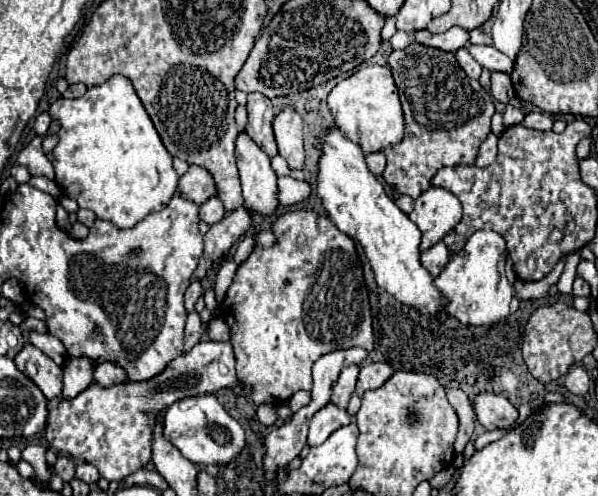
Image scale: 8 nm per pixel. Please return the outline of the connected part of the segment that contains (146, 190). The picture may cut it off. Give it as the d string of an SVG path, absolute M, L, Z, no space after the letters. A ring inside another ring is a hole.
M113 76L109 82L89 88L81 98L59 98L51 104L51 118L61 122L59 144L53 150L55 180L61 186L61 192L73 198L79 208L93 210L97 218L107 220L121 230L129 230L147 214L163 210L175 196L179 176L173 170L171 154L165 150L149 114L135 94L135 88L125 76Z

